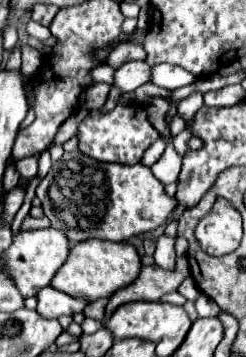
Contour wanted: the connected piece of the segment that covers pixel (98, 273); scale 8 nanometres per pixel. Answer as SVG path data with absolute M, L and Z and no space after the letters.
M83 240L71 246L69 256L61 270L51 280L51 286L59 292L65 292L83 300L97 300L101 296L109 298L117 288L131 284L141 270L141 260L137 250L127 242L105 242L105 240Z

